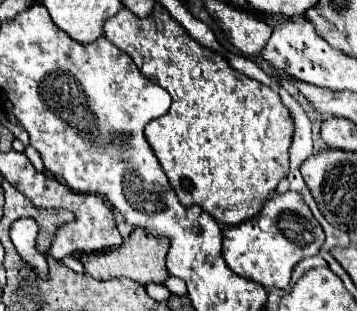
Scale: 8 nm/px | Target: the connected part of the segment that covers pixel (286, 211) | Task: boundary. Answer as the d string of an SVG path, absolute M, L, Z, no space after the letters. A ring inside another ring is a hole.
M296 191L288 193L274 193L262 207L262 211L252 217L250 221L244 221L236 227L230 227L224 231L224 259L228 267L250 279L260 283L266 289L278 287L286 289L290 283L290 275L296 263L300 263L306 257L316 255L324 245L324 231L320 223L314 219L312 211L304 203L302 195ZM268 219L268 227L262 227L260 221Z

